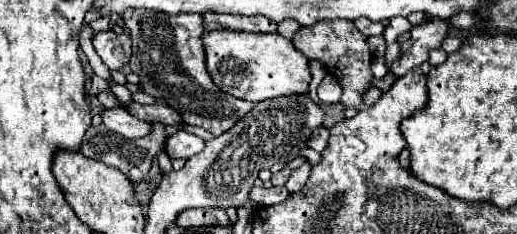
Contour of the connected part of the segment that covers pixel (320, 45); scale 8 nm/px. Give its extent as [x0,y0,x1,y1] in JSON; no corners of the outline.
[293,20,373,110]

